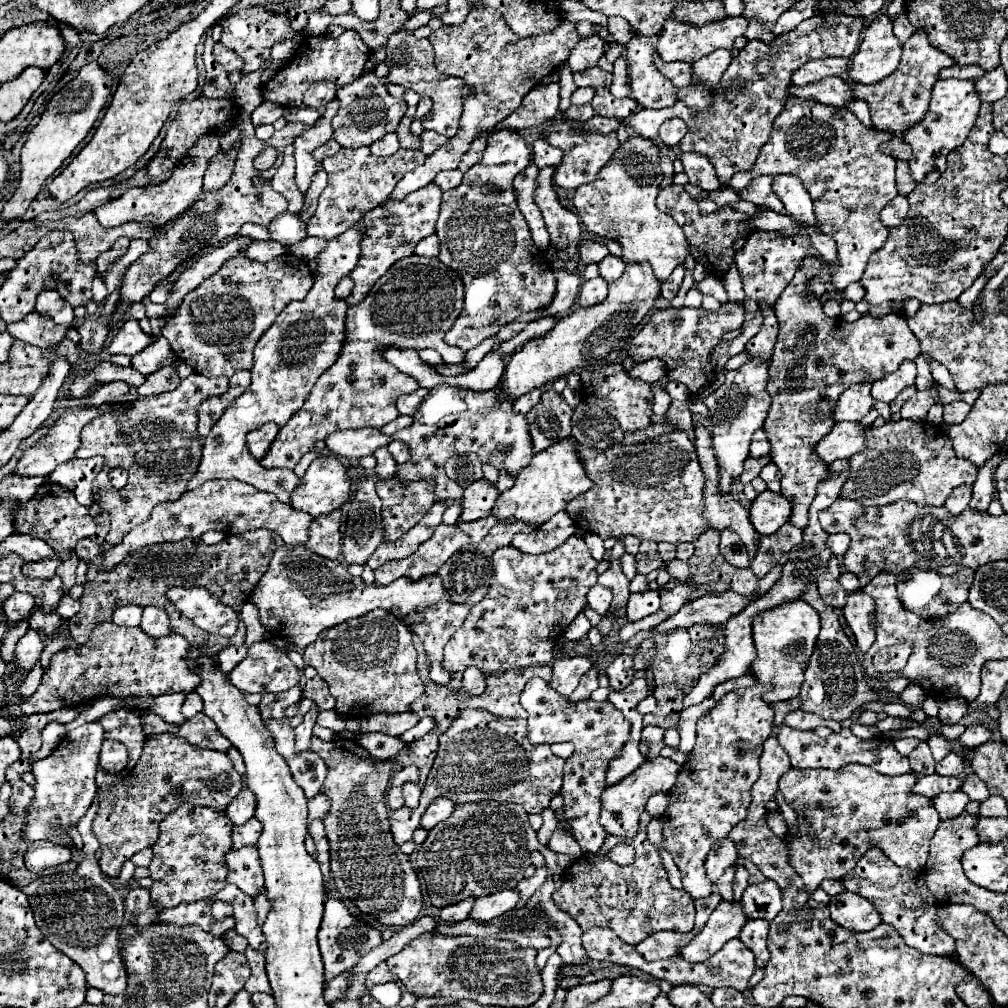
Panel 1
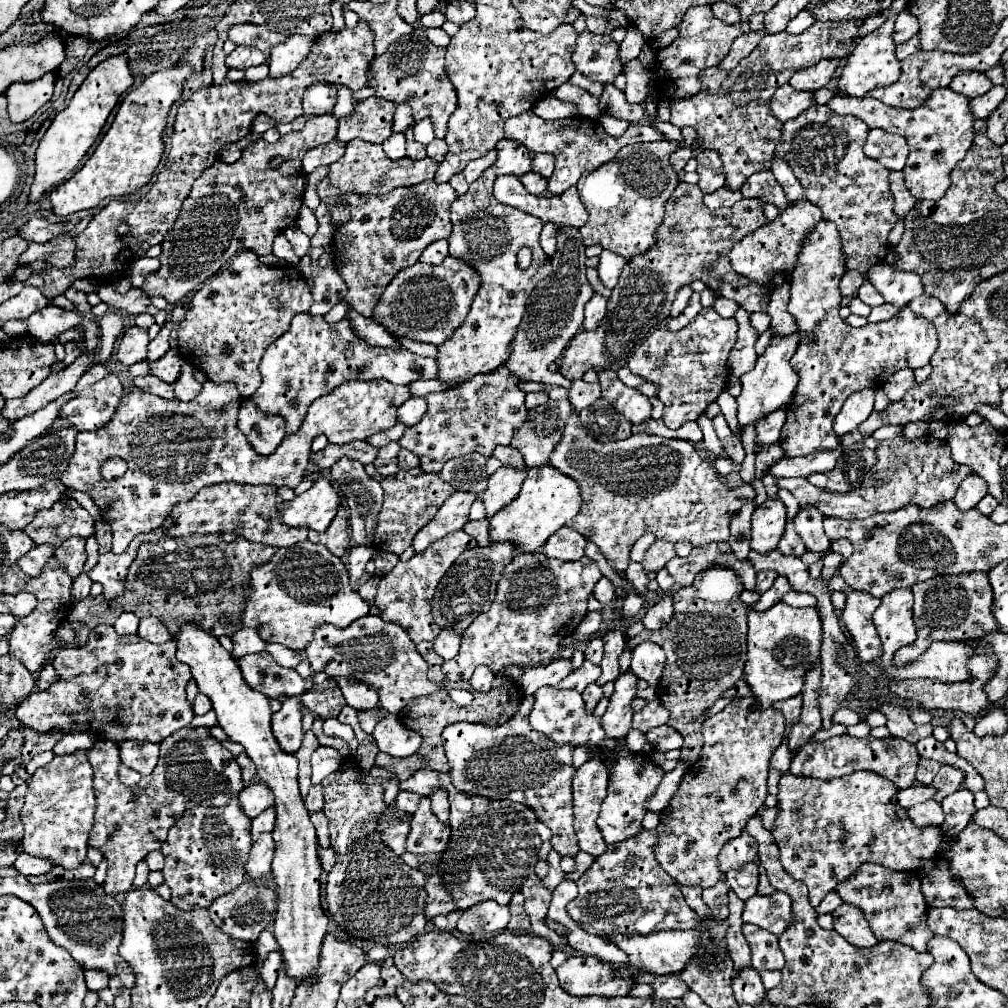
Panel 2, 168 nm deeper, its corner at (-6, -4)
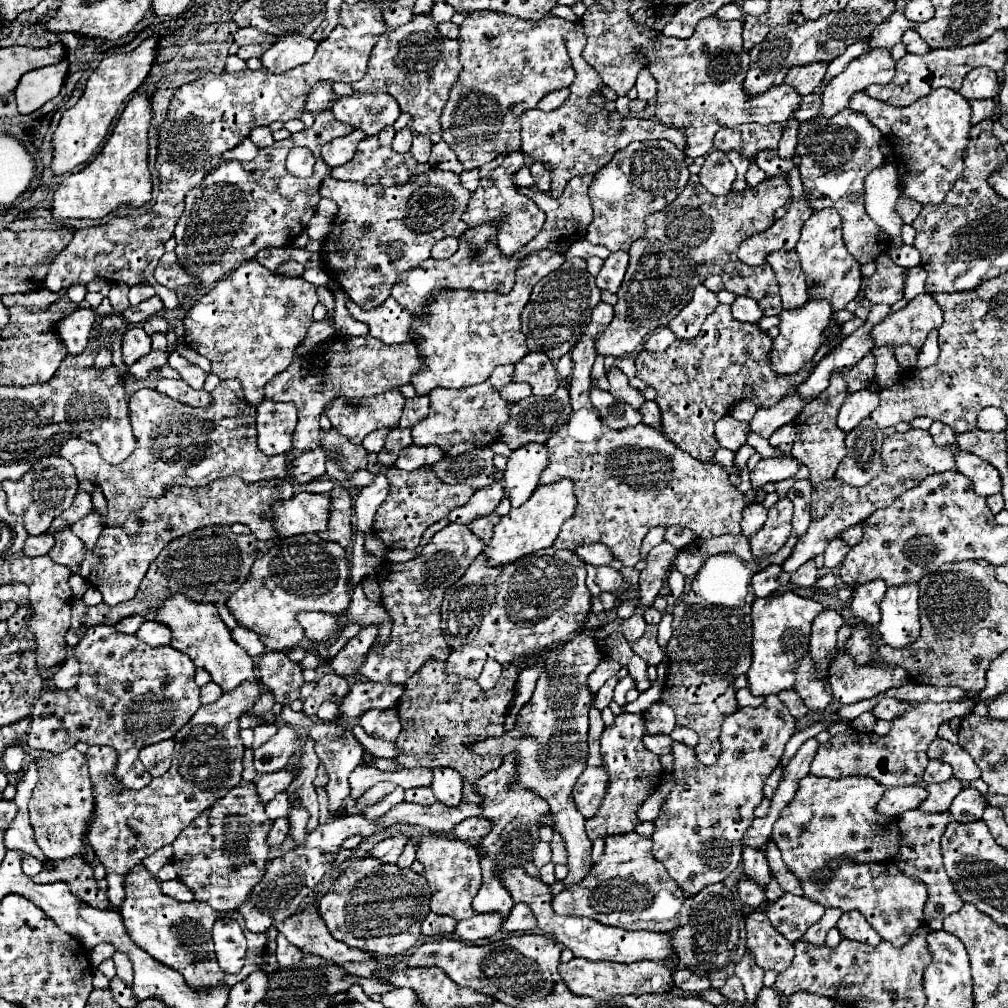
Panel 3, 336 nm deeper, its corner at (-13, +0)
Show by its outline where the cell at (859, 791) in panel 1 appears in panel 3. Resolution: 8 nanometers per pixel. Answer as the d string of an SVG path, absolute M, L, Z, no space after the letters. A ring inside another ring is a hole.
M809 774L801 778L793 800L781 810L771 834L783 854L787 868L799 880L817 876L817 884L825 886L833 878L833 870L829 868L831 860L843 856L857 864L871 864L897 856L901 848L901 830L897 826L897 818L877 814L875 810L885 790L887 788L881 788L881 784L875 780L869 780L869 776L831 780Z

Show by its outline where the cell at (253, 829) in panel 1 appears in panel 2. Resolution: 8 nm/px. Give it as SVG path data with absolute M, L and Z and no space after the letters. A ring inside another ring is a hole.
M272 806L252 820L252 838L256 840L262 832L272 832L274 822L276 822L276 808Z

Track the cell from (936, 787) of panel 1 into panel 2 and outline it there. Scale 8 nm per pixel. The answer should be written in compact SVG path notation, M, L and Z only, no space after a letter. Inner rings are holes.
M910 786L906 790L898 790L892 798L892 804L898 804L902 808L910 808L914 804L920 804L920 802L926 802L926 800L932 800L934 796L934 788L932 786Z

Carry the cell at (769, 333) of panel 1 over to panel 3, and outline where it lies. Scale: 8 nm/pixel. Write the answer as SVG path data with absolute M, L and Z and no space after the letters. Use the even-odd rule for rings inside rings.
M777 250L777 252L769 254L767 262L773 266L773 270L777 274L783 310L803 308L803 304L807 304L809 296L807 296L805 274L801 272L797 252L795 250L793 252Z

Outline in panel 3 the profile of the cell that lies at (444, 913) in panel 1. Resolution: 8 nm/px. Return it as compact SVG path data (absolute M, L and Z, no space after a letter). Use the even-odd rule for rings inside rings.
M429 912L429 916L423 920L421 924L421 932L425 936L443 936L443 934L453 934L457 926L457 920L453 920L451 916L437 916L433 912Z

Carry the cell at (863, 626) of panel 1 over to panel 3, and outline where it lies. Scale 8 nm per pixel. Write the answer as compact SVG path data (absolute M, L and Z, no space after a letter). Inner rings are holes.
M873 580L867 584L861 584L853 590L853 600L851 600L851 610L853 616L859 618L867 626L877 626L879 624L879 602L885 596L885 582L883 580Z

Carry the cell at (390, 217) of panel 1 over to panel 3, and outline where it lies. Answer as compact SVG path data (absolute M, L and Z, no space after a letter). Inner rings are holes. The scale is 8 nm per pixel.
M431 168L423 176L423 184L407 182L391 188L339 182L333 176L327 176L319 188L321 196L335 200L339 206L333 230L323 242L321 258L349 298L363 310L383 304L397 282L397 276L427 260L435 242L447 236L459 238L467 230L461 214L467 208L471 192L479 186L477 170L461 172L461 176L457 176L455 172Z

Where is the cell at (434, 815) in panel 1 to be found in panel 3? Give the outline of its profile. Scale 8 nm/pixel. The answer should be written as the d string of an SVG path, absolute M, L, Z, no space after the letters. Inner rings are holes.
M433 768L431 790L439 802L457 806L461 802L461 788L463 780L459 772L455 772L453 768Z

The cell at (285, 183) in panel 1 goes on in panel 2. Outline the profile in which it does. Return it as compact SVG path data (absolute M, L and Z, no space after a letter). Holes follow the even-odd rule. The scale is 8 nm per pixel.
M306 206L300 208L300 216L298 216L296 222L298 222L298 228L300 228L304 234L308 234L308 236L314 236L316 230L318 230L318 222L316 222L316 218L314 218L314 212L312 212L310 208L306 208Z

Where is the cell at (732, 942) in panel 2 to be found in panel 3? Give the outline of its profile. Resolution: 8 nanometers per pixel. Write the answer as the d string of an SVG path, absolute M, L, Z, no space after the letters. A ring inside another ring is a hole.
M749 950L747 954L743 956L743 960L737 964L737 970L735 970L735 976L743 982L743 988L745 988L745 994L747 994L747 1000L753 1004L755 998L757 998L757 992L763 988L763 968L757 968L753 956L749 956Z

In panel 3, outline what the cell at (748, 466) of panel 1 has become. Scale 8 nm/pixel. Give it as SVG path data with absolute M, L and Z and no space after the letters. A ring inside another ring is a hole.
M785 424L773 432L773 436L769 438L769 444L787 454L793 446L793 440L795 440L795 428L793 424Z

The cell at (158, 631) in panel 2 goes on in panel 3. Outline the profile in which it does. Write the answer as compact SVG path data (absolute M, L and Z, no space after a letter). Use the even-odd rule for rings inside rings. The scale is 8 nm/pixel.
M143 622L143 626L135 632L145 644L149 646L163 646L163 644L169 644L171 642L171 632L169 628L165 628L165 624L161 622Z

